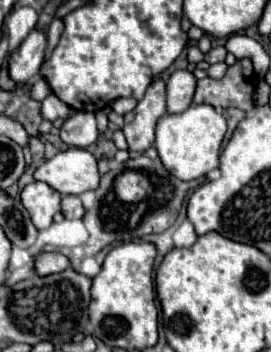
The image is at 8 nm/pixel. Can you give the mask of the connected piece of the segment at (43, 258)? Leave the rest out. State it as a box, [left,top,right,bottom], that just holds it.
[34,251,72,277]

